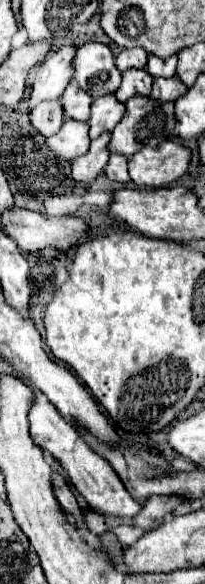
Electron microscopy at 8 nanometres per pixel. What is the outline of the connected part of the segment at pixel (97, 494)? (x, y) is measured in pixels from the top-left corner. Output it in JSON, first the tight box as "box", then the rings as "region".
{"box":[29,389,141,517],"region":[[[37,389],[33,391],[35,391],[35,401],[29,411],[29,425],[31,425],[33,441],[41,445],[45,451],[49,451],[65,467],[75,489],[85,497],[85,501],[97,513],[107,515],[107,517],[135,517],[141,511],[141,505],[133,501],[133,497],[127,493],[123,481],[117,477],[117,473],[113,473],[113,467],[109,465],[109,461],[105,461],[99,453],[95,453],[85,443],[81,433],[59,415],[59,411],[49,403],[49,399],[43,393],[39,393]]]}

